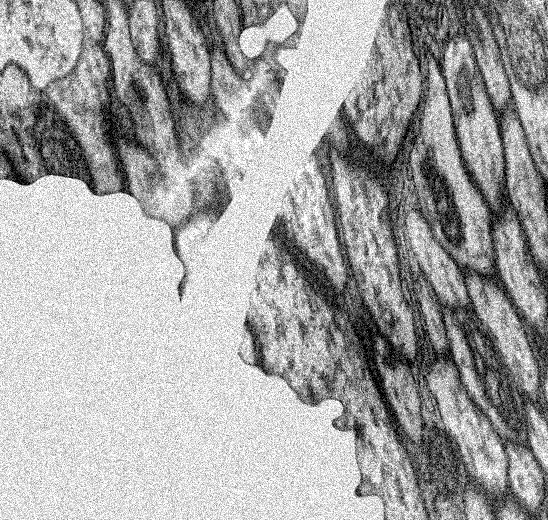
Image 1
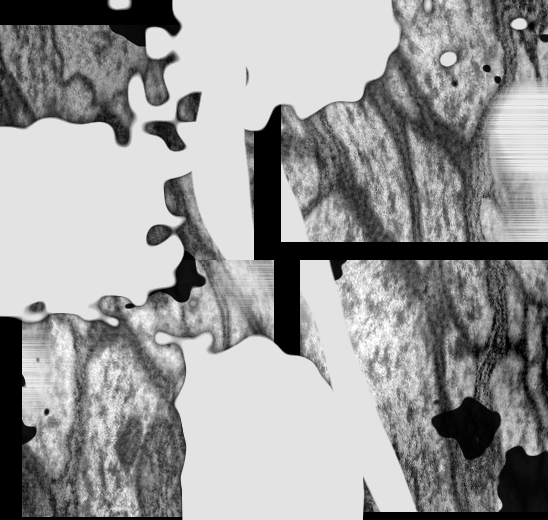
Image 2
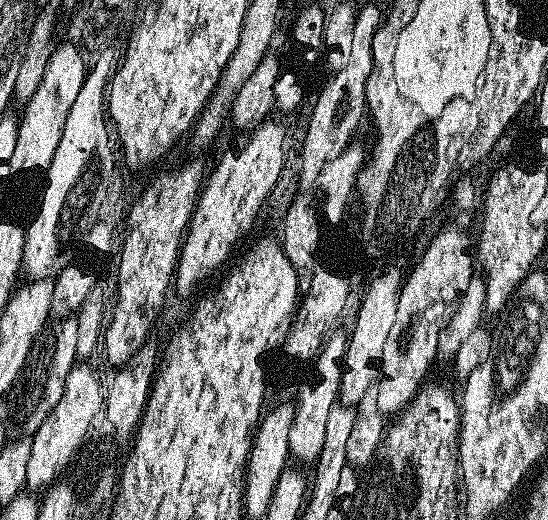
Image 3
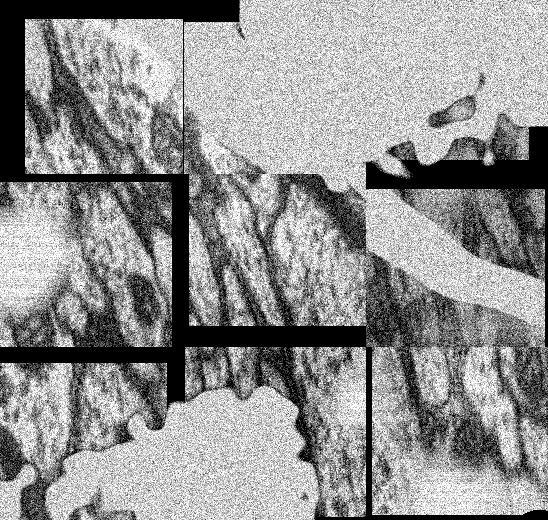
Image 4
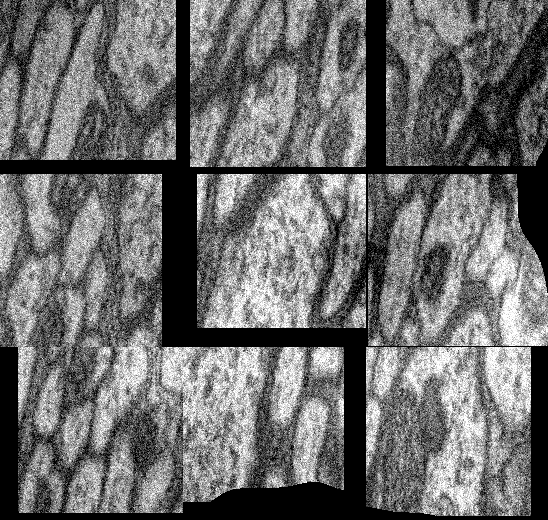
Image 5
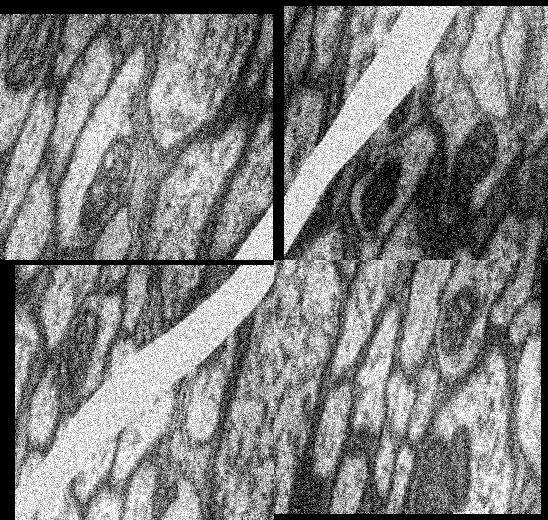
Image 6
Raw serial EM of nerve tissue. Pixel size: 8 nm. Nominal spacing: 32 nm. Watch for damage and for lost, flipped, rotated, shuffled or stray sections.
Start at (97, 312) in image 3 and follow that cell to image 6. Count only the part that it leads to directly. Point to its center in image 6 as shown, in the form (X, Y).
(136, 285)

